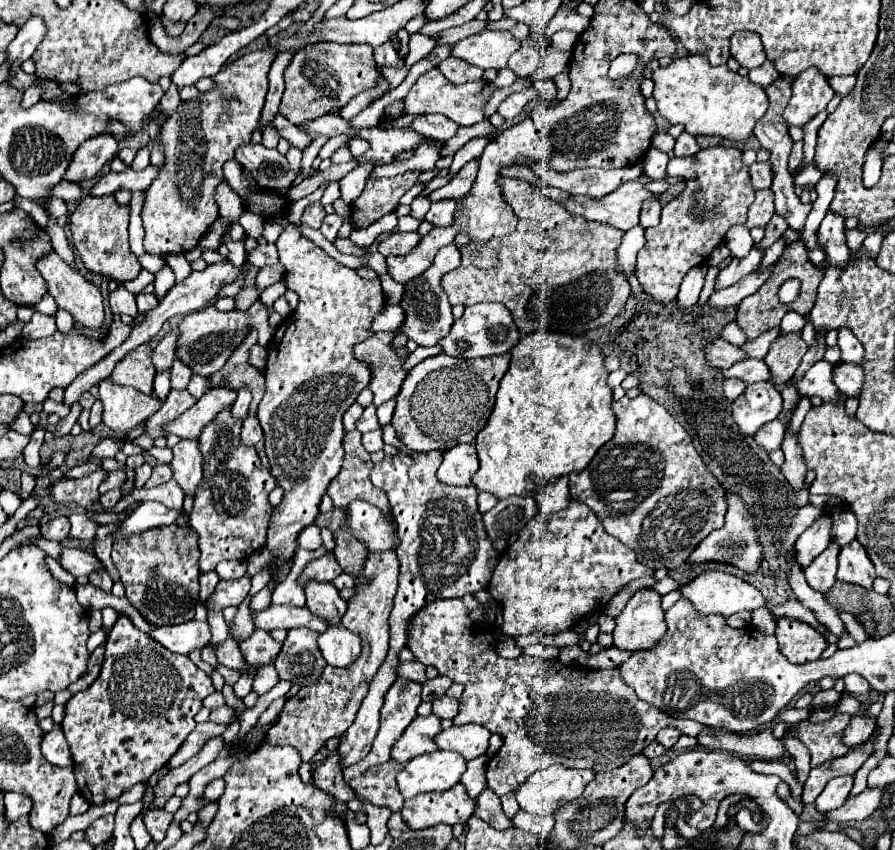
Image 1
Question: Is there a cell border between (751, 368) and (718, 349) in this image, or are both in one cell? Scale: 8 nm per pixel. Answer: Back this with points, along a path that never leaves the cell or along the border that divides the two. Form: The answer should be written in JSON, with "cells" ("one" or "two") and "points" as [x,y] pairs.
{"cells":"two","points":[[717,368],[725,369],[731,367],[734,363],[743,361],[747,358]]}

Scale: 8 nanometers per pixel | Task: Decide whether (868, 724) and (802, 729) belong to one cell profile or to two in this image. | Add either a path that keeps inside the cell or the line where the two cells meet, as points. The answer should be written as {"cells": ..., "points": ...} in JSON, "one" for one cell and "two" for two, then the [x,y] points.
{"cells":"two","points":[[849,748],[848,746],[845,746],[844,740],[841,738],[841,736],[843,736],[845,728],[848,727],[848,725],[850,724],[852,716]]}

